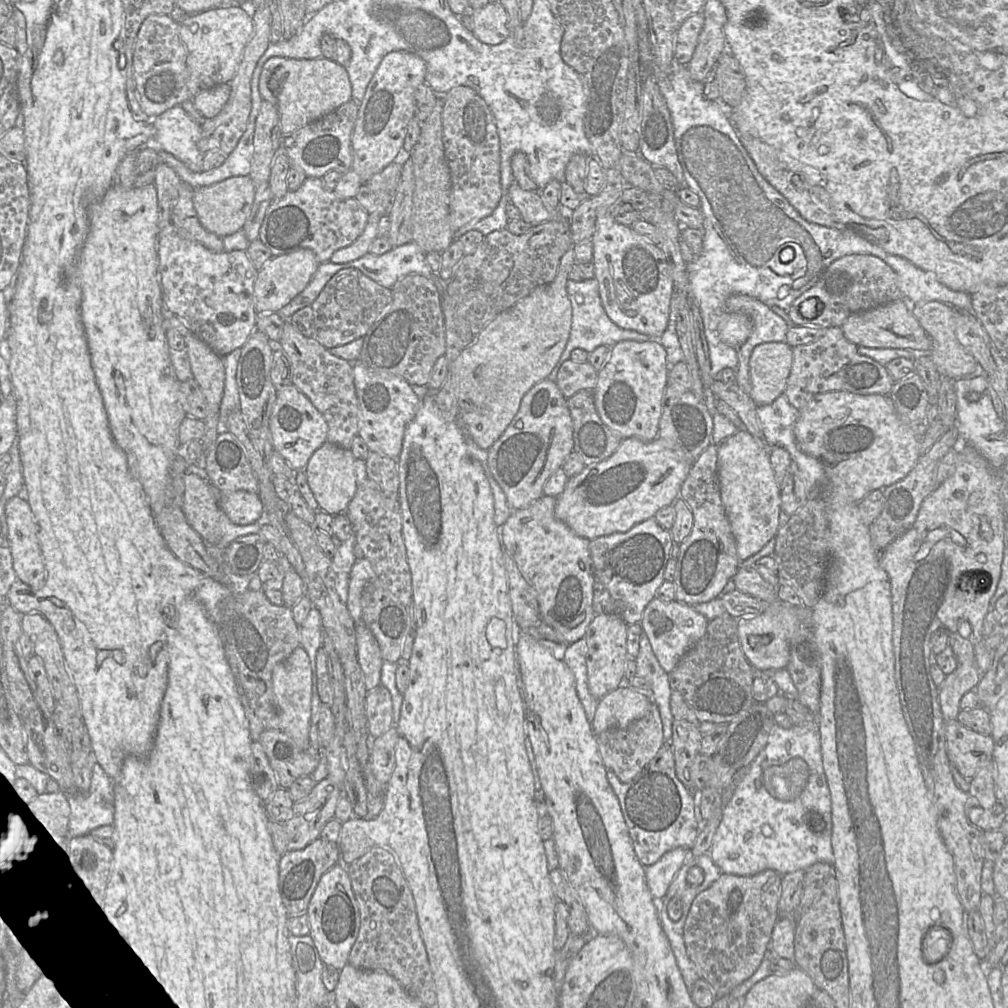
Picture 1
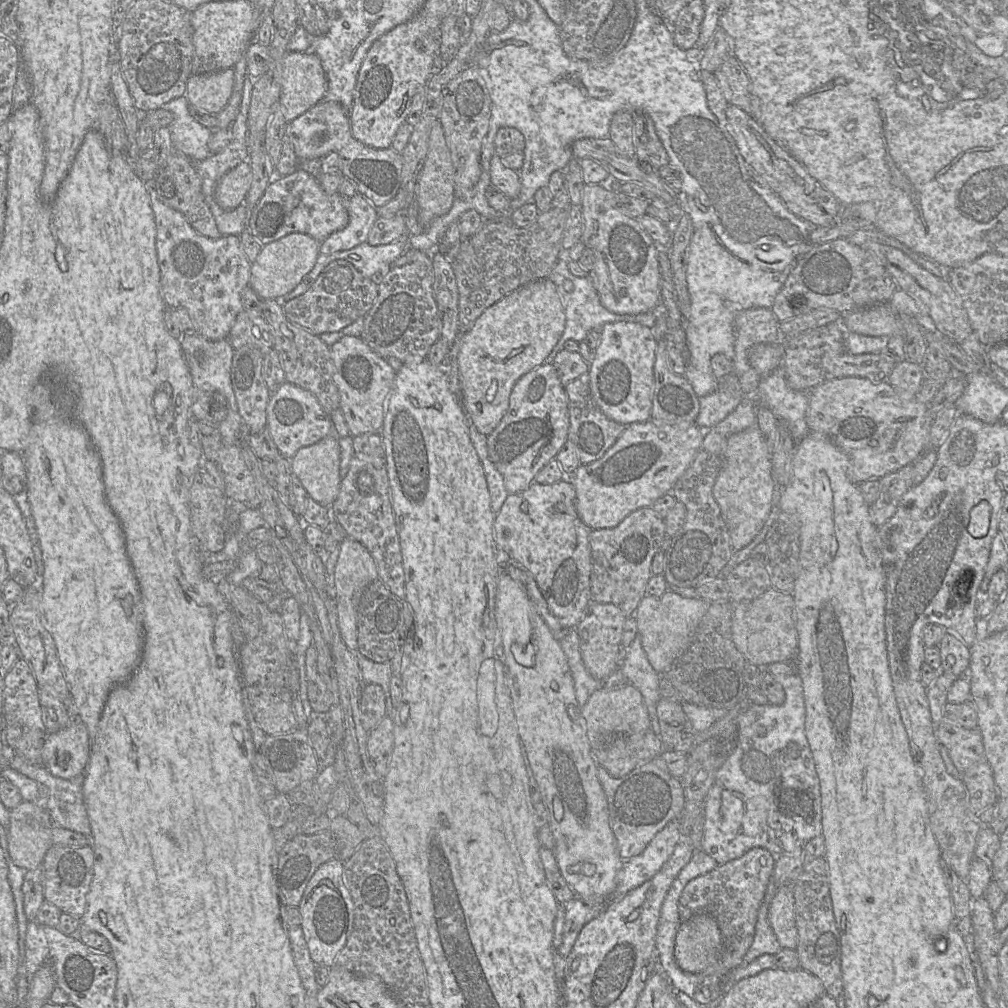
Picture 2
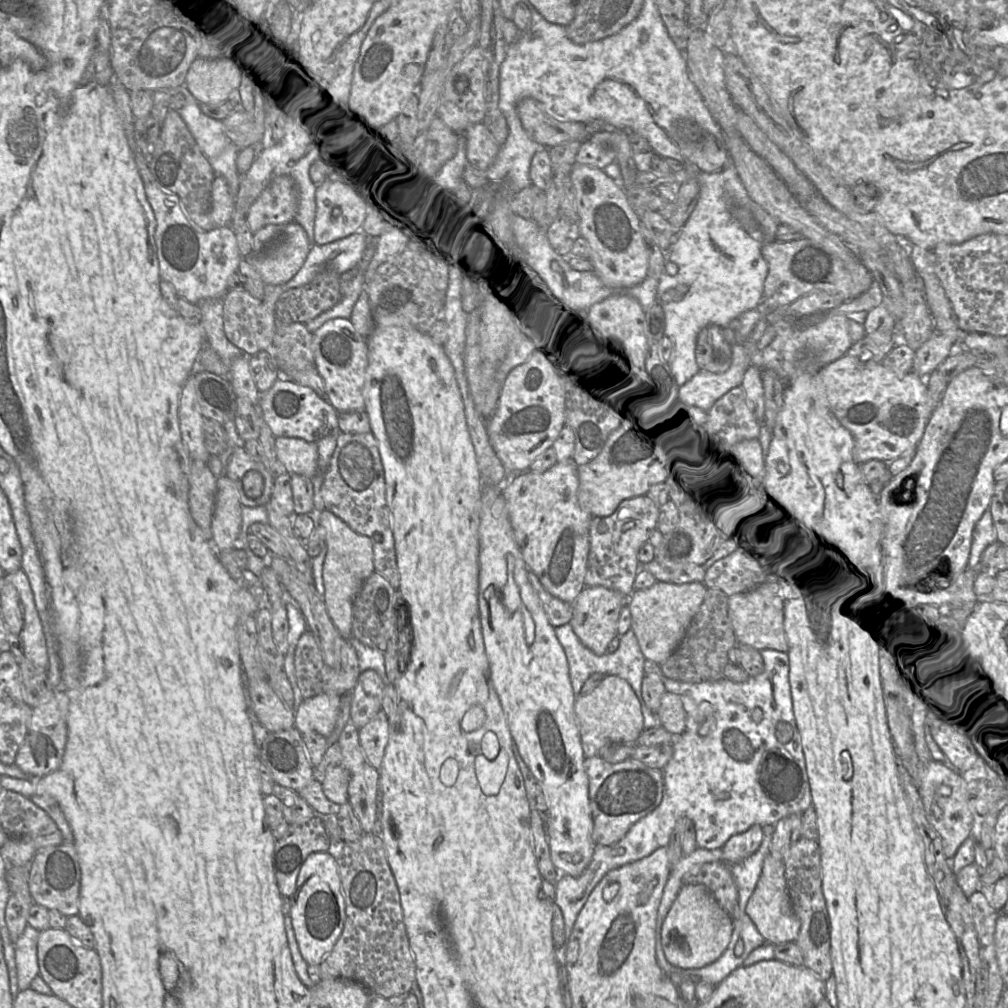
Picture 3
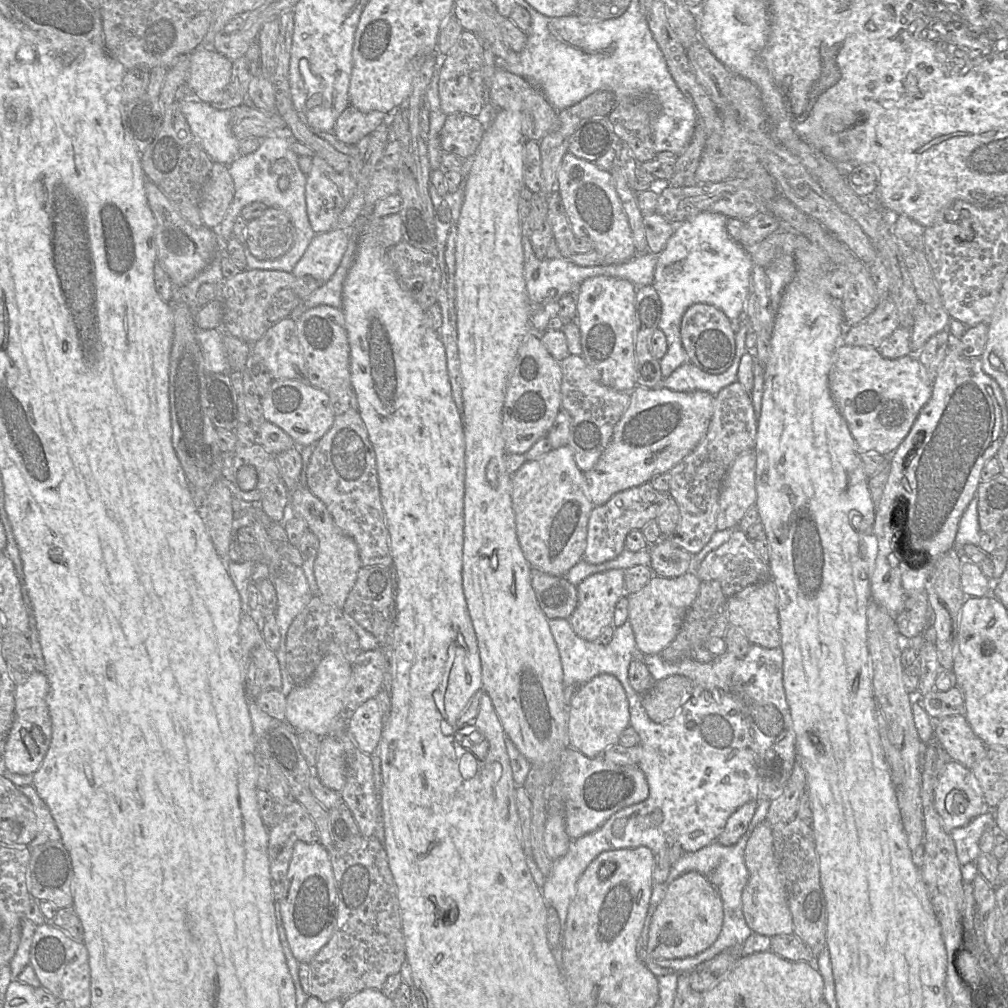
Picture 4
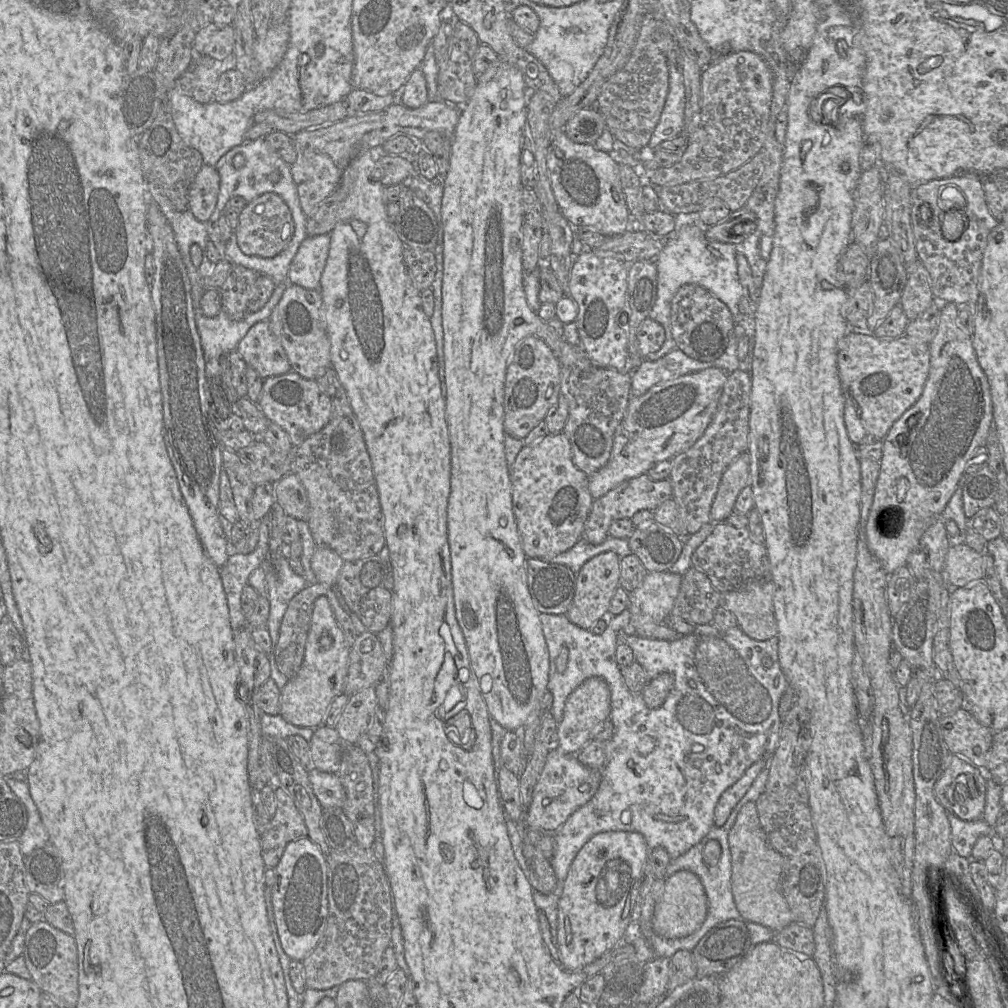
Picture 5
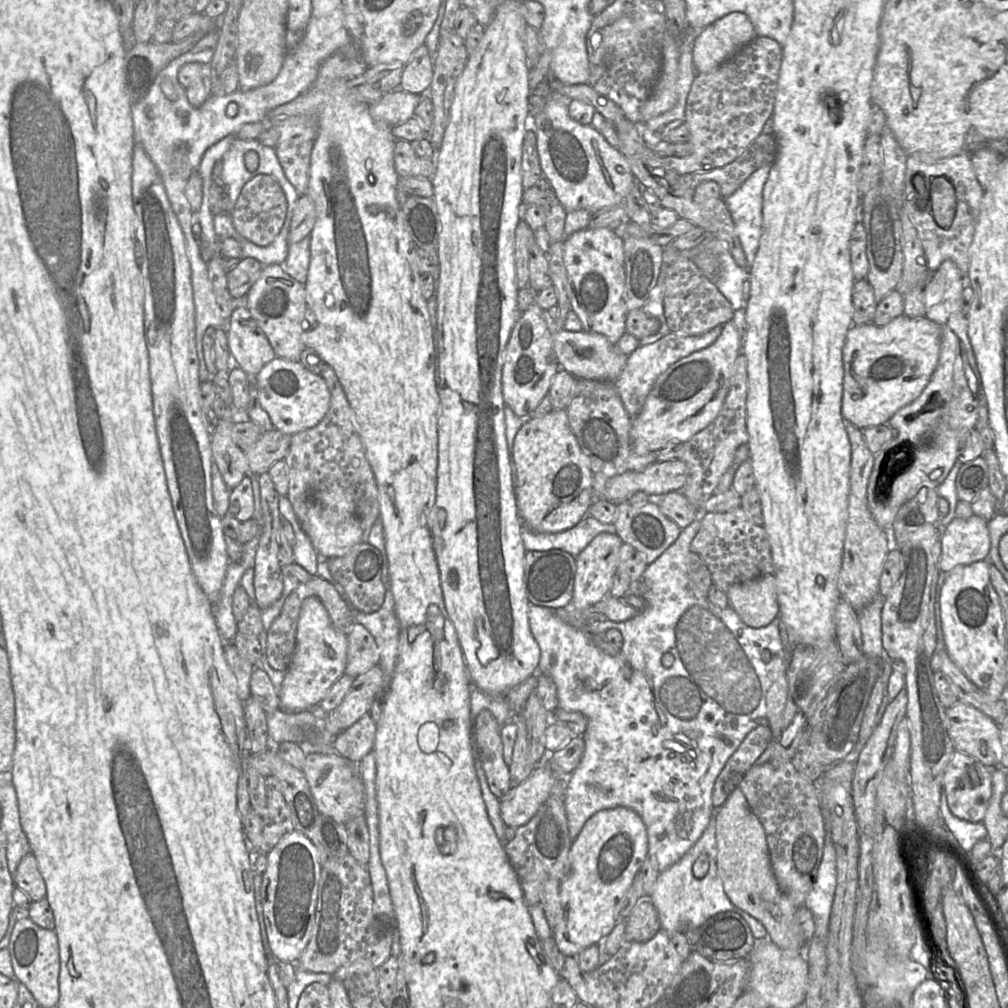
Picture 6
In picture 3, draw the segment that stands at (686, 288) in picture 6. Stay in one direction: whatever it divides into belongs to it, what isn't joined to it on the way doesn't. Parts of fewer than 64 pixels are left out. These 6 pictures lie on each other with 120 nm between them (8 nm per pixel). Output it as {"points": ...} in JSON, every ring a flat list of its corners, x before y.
{"points":[[708,325,699,331,695,359,700,370,716,374,728,370,732,362,732,347,726,341,720,327]]}

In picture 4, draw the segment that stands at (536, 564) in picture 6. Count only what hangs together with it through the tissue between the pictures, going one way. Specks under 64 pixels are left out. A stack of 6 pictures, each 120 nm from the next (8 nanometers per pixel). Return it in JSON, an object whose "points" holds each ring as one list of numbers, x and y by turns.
{"points":[[531,568,531,584,537,602,548,620,568,619,577,606,577,587,565,576]]}

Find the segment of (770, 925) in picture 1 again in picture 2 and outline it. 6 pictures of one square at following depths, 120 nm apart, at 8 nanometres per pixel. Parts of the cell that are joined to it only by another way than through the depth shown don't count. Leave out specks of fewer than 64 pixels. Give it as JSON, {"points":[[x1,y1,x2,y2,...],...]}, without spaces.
{"points":[[760,847,752,848,743,856,720,864,714,870,698,876,687,883,680,899,681,921,694,914,707,913,717,922,722,932,722,950,719,960,713,966,714,973,706,982,718,982,743,964,744,956,754,940,759,909,773,874,775,858]]}

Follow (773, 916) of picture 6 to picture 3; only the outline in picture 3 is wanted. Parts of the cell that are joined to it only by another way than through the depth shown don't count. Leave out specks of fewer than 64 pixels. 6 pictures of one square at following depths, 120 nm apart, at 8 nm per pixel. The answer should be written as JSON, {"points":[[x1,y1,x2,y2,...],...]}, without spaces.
{"points":[[772,854,764,858,761,874,755,889,748,900,746,911,757,930,767,942,774,946,796,942,800,922,795,914,785,878,784,864,781,858]]}

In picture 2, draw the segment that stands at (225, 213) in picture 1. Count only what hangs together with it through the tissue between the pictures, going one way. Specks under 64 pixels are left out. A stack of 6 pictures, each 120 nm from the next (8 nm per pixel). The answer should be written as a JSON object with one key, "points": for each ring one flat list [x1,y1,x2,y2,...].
{"points":[[246,160,225,174,215,189,215,199,224,210,239,207,246,199,251,186,251,165]]}

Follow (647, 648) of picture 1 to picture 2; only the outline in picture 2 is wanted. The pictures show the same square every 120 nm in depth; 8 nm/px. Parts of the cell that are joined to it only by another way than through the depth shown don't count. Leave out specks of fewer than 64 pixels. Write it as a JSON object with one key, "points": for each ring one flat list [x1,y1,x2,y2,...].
{"points":[[636,635,630,646,625,649,625,657,619,669,629,683,640,691,650,718,650,728,660,737,657,717,657,704,662,698,659,692,660,674,649,663,639,635]]}

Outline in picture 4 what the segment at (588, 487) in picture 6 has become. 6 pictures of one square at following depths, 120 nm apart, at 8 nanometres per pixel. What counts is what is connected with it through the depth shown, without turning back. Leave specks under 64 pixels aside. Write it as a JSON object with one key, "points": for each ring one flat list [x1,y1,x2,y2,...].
{"points":[[569,445,551,449,537,460,526,461,511,477,512,507,518,541,531,568,555,576,565,574,584,557,587,525,594,505,588,495,588,484,579,469]]}

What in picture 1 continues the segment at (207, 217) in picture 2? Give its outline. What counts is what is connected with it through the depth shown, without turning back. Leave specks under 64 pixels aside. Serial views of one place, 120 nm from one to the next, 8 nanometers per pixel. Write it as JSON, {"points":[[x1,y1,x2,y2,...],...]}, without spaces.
{"points":[[182,181,172,209,171,223,182,237,198,242,213,252,223,252,222,238,206,230,198,218,193,203,194,191]]}

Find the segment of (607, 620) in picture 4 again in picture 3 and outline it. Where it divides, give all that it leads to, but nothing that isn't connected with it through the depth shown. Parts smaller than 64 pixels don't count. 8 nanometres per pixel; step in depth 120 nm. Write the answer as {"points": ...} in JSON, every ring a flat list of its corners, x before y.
{"points":[[585,586,573,603,570,624,581,643,597,655,607,653,611,640,618,635,620,611,629,598,603,586]]}

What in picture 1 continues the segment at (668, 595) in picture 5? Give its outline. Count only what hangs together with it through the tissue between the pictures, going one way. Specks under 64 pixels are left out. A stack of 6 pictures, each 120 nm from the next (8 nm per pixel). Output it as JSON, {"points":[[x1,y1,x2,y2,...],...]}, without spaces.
{"points":[[653,598,645,607,640,626,650,641,661,667,670,673,680,659,704,636,708,620,696,609,678,600,670,602]]}

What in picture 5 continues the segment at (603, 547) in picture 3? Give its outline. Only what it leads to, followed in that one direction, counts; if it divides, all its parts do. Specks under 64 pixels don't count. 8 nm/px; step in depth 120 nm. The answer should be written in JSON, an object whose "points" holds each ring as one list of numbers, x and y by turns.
{"points":[[648,473,626,480,605,495,593,500,586,520,582,538,593,545,602,544,609,536,609,527,614,520,631,518,641,510,654,512,663,502,671,499,673,488,670,479,655,481]]}

